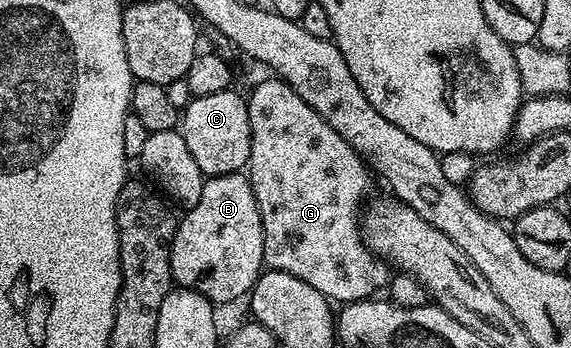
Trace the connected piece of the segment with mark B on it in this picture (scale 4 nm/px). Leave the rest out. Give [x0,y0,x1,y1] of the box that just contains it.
[170,173,264,305]

